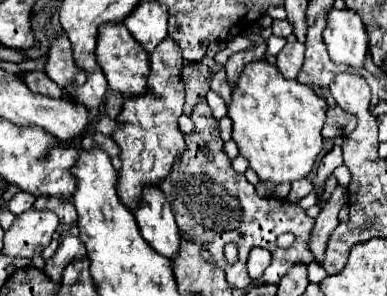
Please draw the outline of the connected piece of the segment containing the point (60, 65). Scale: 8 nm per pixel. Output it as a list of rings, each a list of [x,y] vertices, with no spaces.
[[[58,35],[50,43],[48,63],[46,63],[44,71],[62,89],[66,89],[68,85],[84,85],[84,81],[86,81],[86,71],[76,65],[76,61],[72,57],[70,41],[66,35]]]

